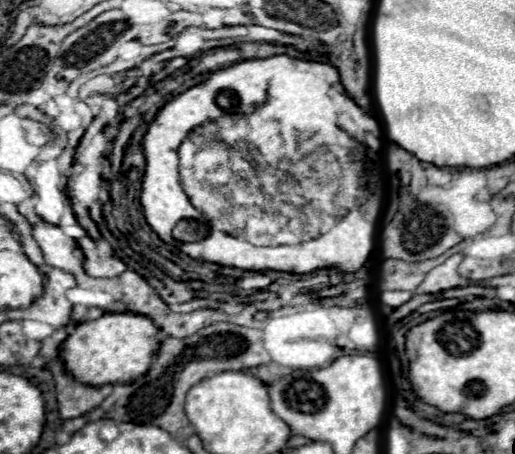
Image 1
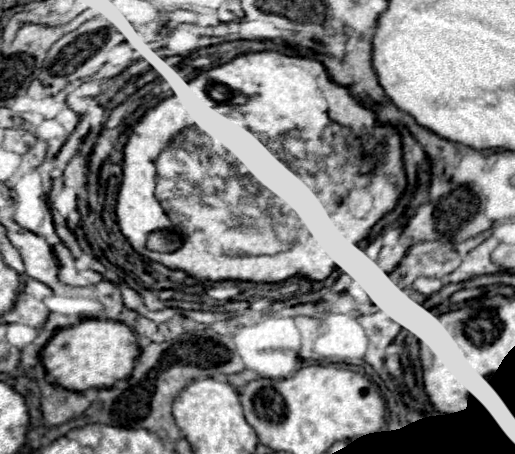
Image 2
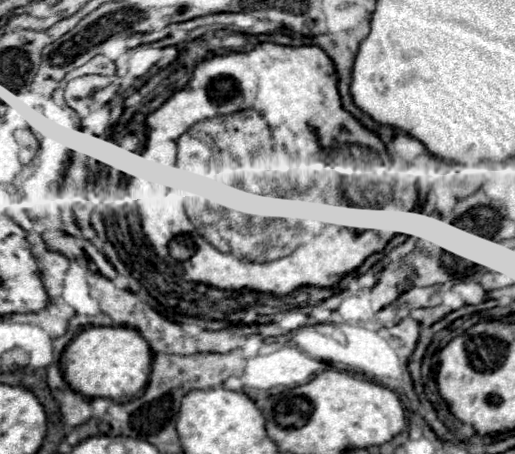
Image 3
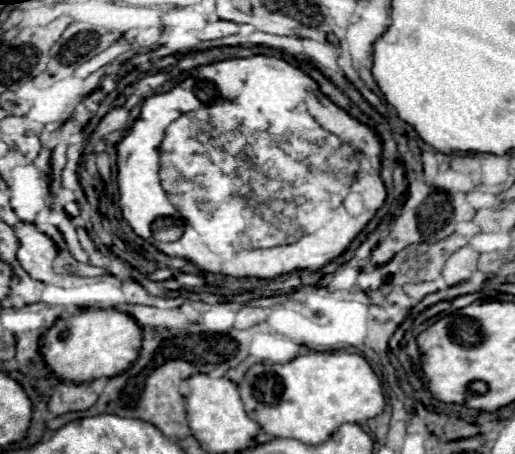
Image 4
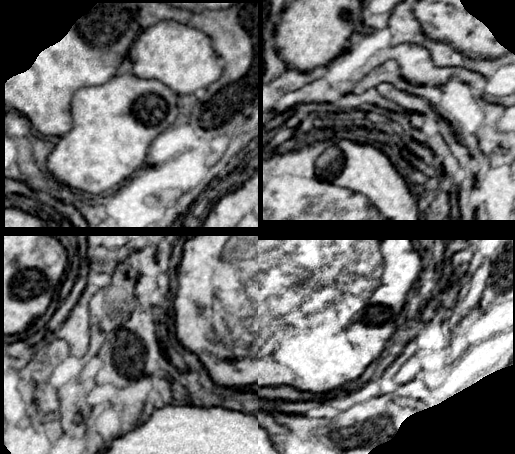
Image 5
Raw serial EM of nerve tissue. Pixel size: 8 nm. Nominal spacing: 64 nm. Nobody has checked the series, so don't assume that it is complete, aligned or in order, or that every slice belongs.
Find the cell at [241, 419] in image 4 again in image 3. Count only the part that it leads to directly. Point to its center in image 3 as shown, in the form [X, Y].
[222, 436]

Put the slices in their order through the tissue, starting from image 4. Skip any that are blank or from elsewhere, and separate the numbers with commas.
4, 5, 2, 1, 3

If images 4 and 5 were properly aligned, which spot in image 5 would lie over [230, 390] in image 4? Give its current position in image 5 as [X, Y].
[182, 84]

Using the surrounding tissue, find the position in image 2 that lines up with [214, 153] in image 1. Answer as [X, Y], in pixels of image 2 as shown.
[194, 165]

